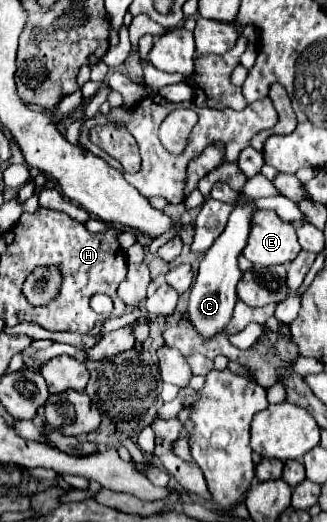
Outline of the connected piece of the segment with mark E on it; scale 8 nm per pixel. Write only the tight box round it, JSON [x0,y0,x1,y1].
[243,211,301,265]

